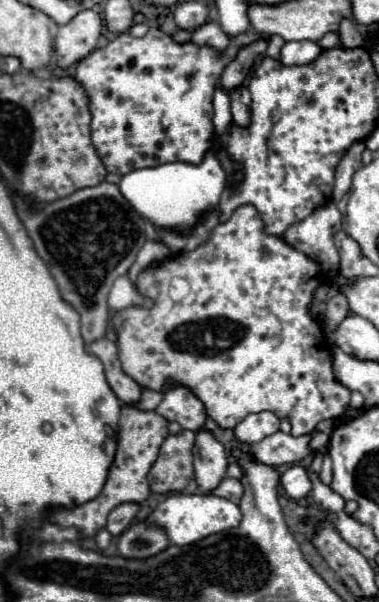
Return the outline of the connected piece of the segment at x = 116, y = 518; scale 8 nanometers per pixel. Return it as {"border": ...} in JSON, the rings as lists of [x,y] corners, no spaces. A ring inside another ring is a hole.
{"border":[[[122,503],[118,505],[110,515],[108,515],[108,523],[106,529],[110,531],[110,535],[118,537],[120,533],[124,533],[130,525],[130,521],[136,517],[138,513],[138,505],[136,503]]]}

